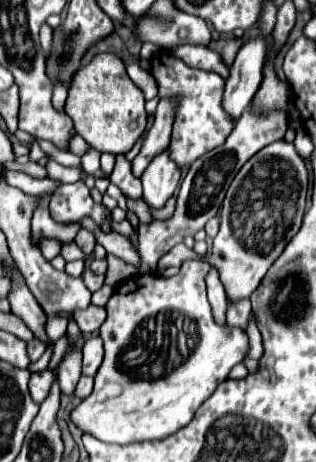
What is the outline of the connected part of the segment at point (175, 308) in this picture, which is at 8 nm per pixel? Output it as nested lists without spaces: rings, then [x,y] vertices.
[[[183,261],[179,273],[173,277],[143,273],[115,287],[109,303],[105,305],[107,319],[101,325],[105,359],[95,375],[95,389],[71,413],[73,423],[81,431],[91,433],[105,443],[117,445],[169,437],[193,419],[193,413],[201,407],[201,403],[209,399],[217,385],[227,379],[229,371],[247,357],[247,331],[215,323],[211,303],[207,301],[207,273],[207,261]]]

